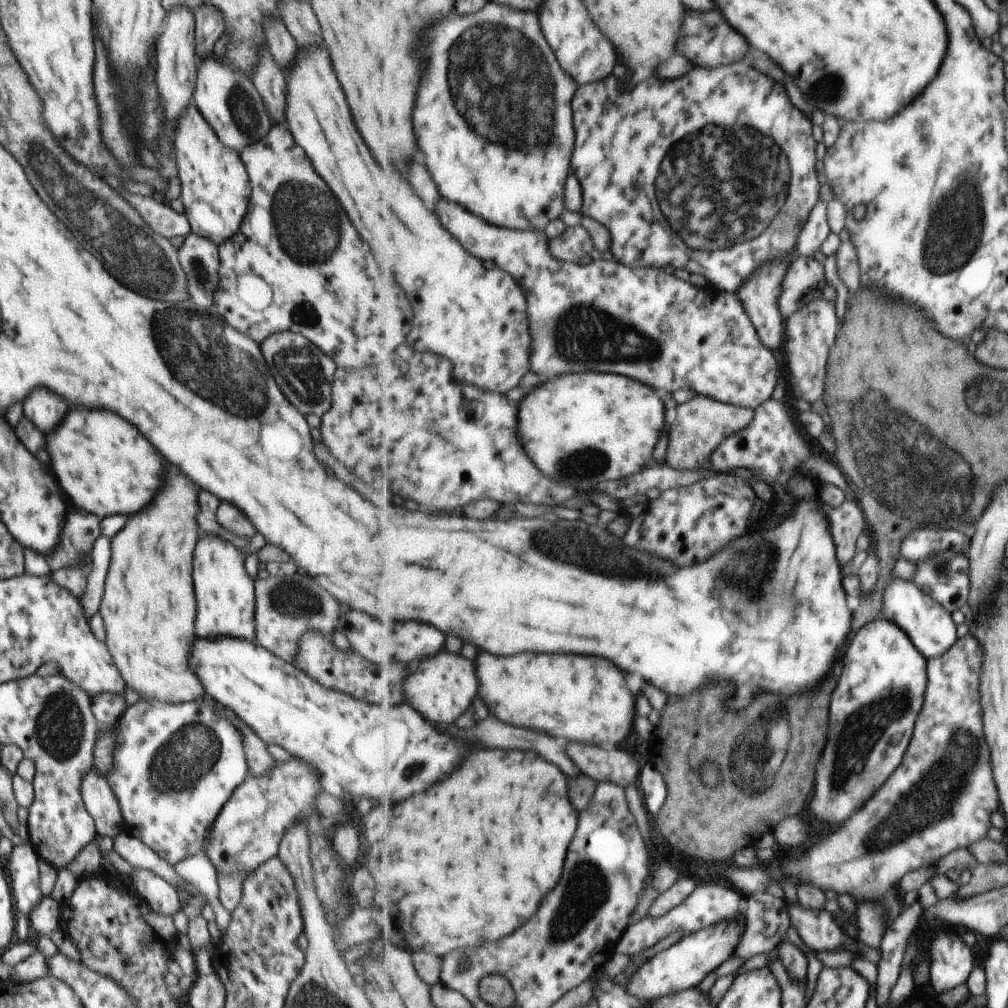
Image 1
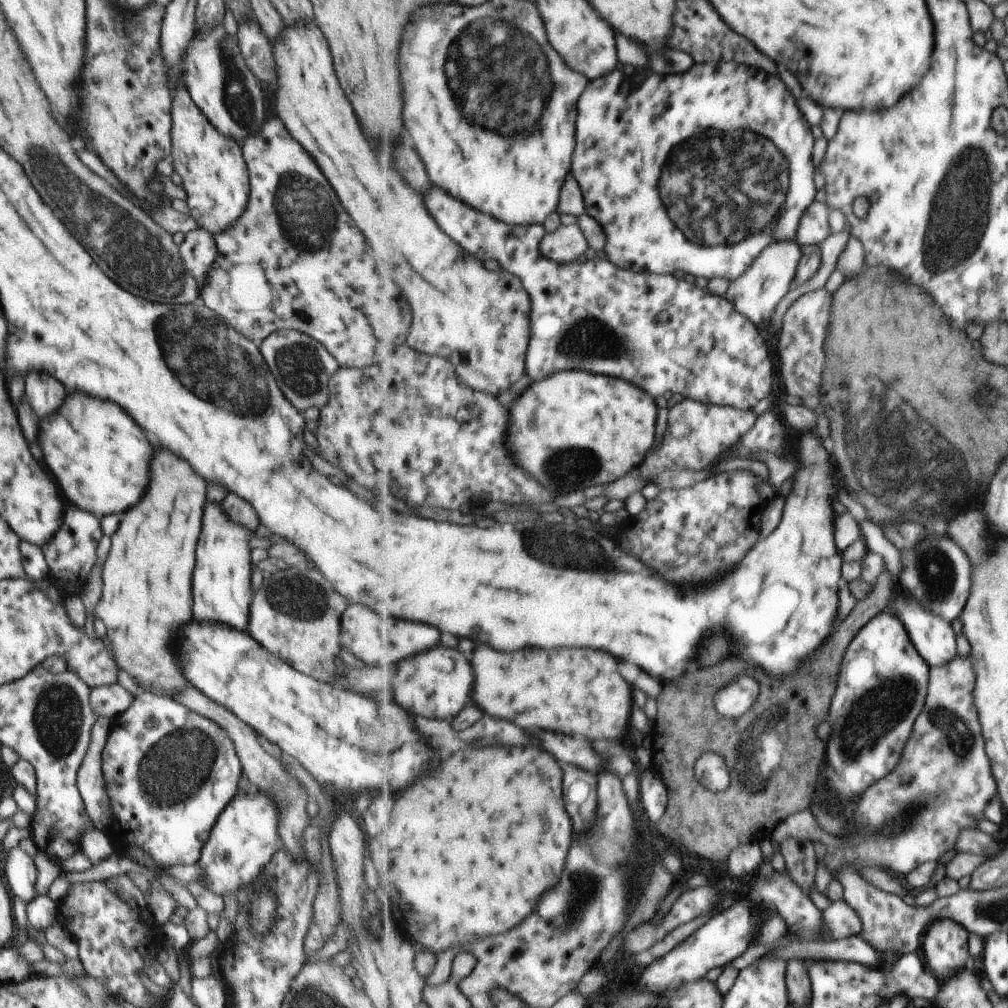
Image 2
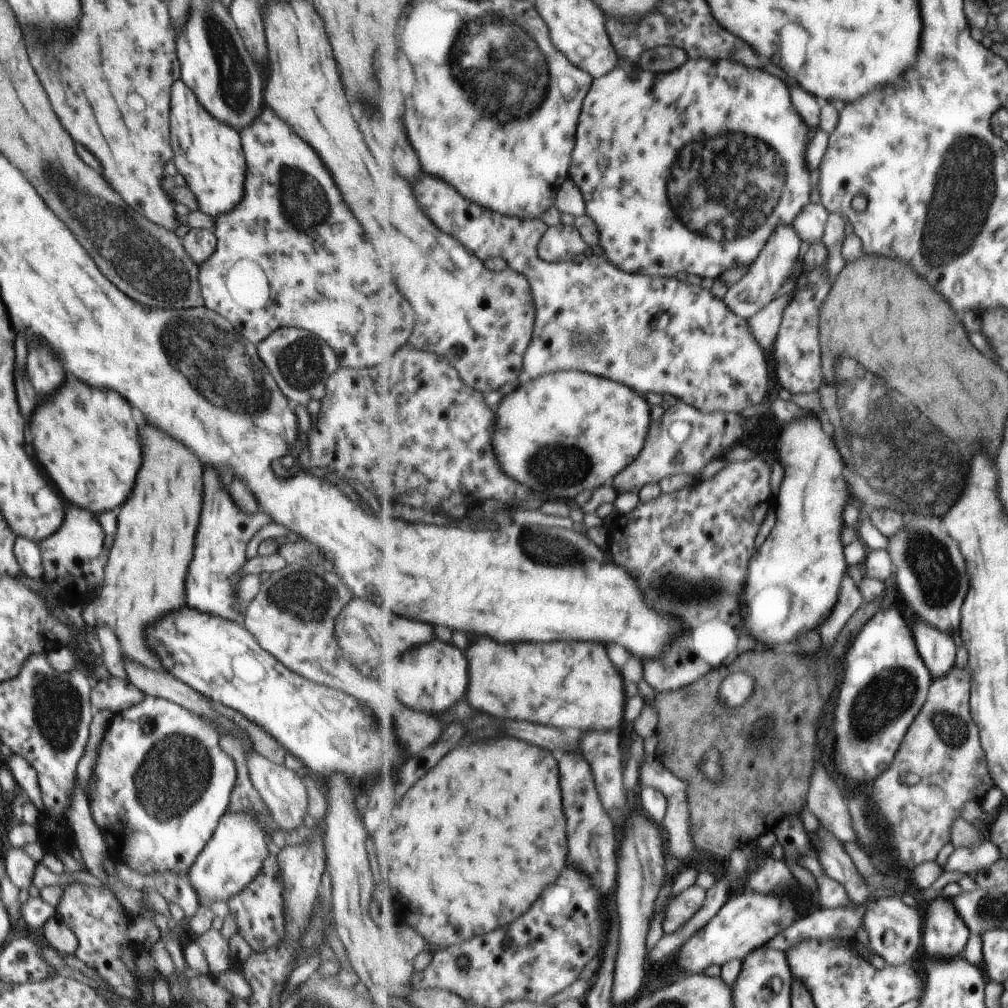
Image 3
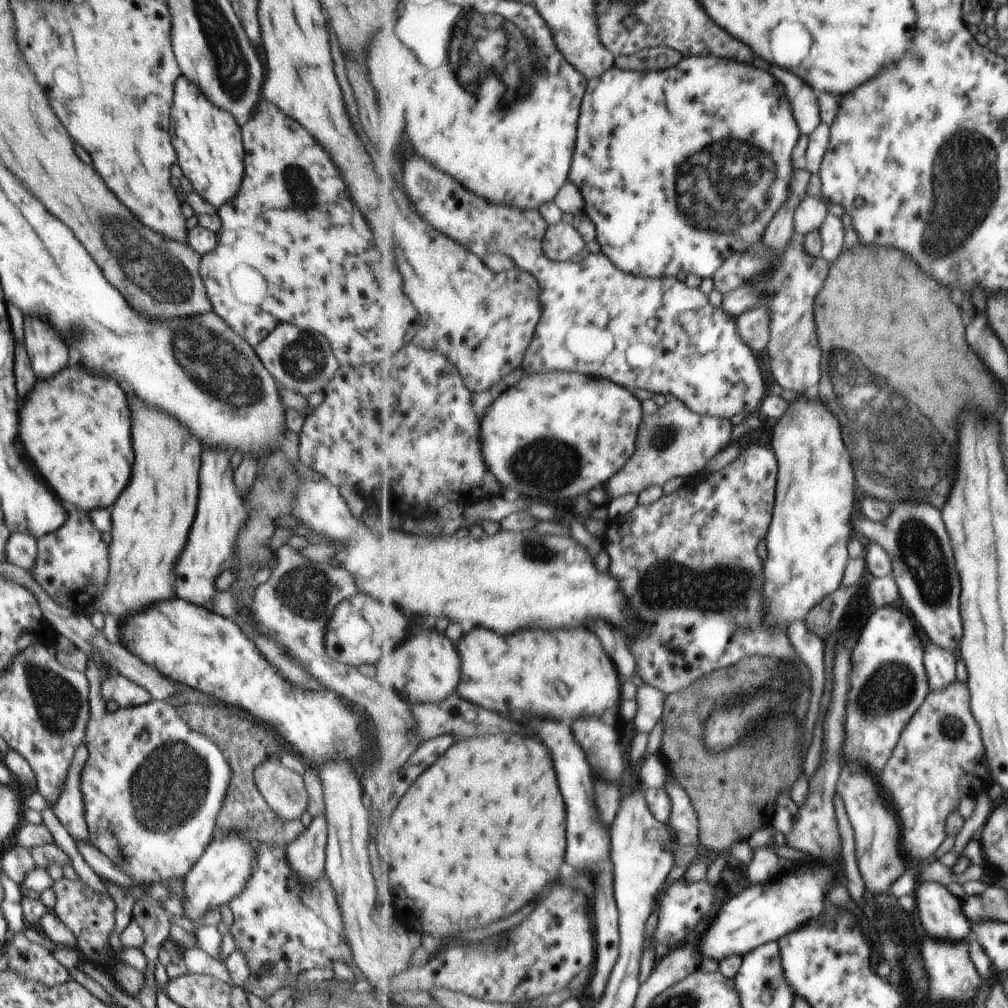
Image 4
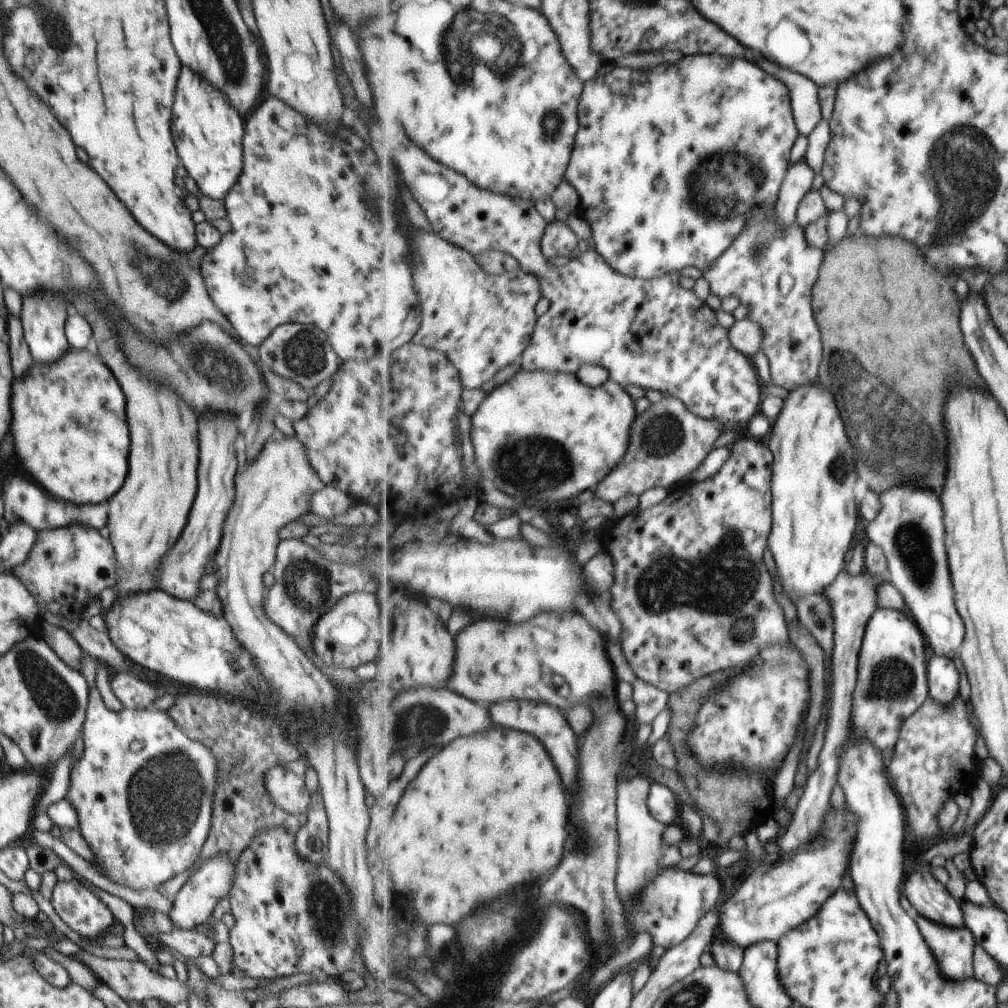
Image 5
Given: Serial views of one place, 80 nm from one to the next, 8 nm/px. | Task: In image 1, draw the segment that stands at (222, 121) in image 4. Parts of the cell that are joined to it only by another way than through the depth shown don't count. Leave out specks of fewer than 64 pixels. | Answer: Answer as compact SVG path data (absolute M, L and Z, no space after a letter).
M190 103L177 118L173 132L173 158L181 183L180 200L185 209L187 224L195 236L211 240L215 246L223 244L239 232L241 220L247 212L250 186L247 172L239 155L225 148L201 114Z

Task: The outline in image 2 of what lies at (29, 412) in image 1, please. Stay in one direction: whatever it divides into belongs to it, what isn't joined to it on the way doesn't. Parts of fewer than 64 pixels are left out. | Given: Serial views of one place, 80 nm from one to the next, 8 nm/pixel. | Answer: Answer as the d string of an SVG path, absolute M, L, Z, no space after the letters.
M29 372L23 388L29 406L39 418L45 418L55 412L65 398L65 390L61 388L61 384L57 384L55 378L45 376L45 372Z

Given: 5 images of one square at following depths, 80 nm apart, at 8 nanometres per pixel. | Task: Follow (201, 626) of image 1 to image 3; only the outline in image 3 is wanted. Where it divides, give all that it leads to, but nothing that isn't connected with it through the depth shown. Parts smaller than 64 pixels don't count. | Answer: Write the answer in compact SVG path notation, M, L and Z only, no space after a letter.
M203 468L203 498L201 498L201 516L195 532L193 558L185 572L185 604L205 614L217 614L225 620L237 618L233 606L233 589L239 577L239 570L245 562L245 545L257 528L270 524L270 518L261 510L253 514L241 512L229 498L225 486L219 480L215 468Z

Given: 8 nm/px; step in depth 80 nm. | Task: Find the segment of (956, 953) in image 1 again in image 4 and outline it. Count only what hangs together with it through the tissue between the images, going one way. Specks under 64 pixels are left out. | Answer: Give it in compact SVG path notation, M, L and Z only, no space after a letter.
M921 882L915 887L916 911L922 930L929 938L965 942L973 935L962 901L937 882Z

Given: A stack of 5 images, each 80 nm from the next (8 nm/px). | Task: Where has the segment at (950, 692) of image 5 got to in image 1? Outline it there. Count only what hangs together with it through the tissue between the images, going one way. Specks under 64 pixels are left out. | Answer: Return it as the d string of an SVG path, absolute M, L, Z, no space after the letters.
M893 572L893 578L888 578L885 584L883 598L883 616L900 626L927 660L941 656L957 642L957 626L951 612L947 612L941 602L925 594L925 590L919 588L913 580L899 578L897 572Z

